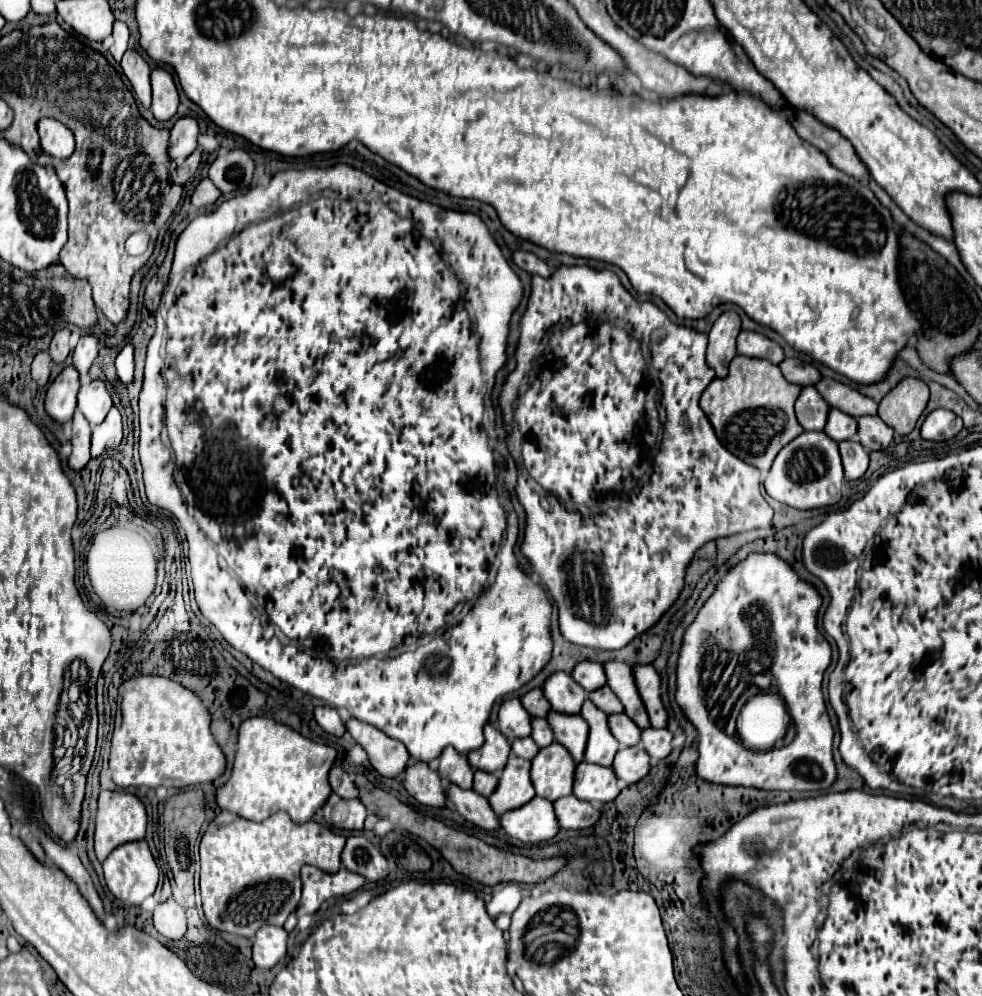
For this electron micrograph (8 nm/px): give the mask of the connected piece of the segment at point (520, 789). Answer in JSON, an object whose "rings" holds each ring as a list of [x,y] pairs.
{"rings":[[[510,755],[506,769],[500,773],[496,791],[488,797],[492,809],[502,815],[526,805],[534,795],[534,785],[530,781],[530,761]]]}

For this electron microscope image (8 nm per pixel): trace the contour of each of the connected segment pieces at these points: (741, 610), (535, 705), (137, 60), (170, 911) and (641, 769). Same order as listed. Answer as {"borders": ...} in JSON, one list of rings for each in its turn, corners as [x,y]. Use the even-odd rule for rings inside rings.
{"borders":[[[[752,553],[730,569],[702,607],[684,635],[676,691],[678,705],[700,731],[698,777],[718,785],[742,785],[766,791],[822,791],[832,787],[836,781],[832,759],[834,729],[822,695],[822,677],[830,665],[830,643],[816,625],[820,605],[822,597],[818,591],[800,581],[786,561],[770,553]],[[772,653],[778,653],[778,659],[770,665],[770,673],[780,697],[786,701],[796,737],[780,749],[748,751],[730,735],[726,717],[726,707],[732,707],[732,695],[742,681],[736,663],[744,665],[748,655],[772,657]]],[[[532,689],[532,691],[528,691],[520,701],[522,701],[524,709],[526,709],[532,717],[546,717],[546,715],[550,713],[550,709],[552,709],[550,703],[546,701],[542,689]]],[[[128,49],[122,57],[120,67],[122,67],[122,73],[128,77],[128,81],[132,83],[132,89],[134,89],[134,95],[136,95],[138,103],[144,109],[148,109],[150,107],[150,97],[152,97],[148,63],[144,61],[144,57],[138,51]]],[[[160,903],[154,911],[154,927],[156,931],[170,939],[170,941],[178,941],[186,935],[186,927],[188,927],[188,921],[186,921],[186,915],[176,915],[178,907],[174,903]]],[[[634,745],[634,747],[622,747],[618,753],[616,753],[616,759],[614,759],[614,771],[616,771],[616,777],[620,781],[624,781],[626,785],[634,785],[638,783],[642,777],[646,777],[652,769],[650,765],[650,757],[648,753],[644,751],[642,745]]]]}

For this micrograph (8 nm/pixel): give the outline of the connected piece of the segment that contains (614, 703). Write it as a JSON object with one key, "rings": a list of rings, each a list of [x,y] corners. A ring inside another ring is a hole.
{"rings":[[[604,687],[604,689],[596,689],[590,693],[590,699],[592,703],[602,709],[604,713],[612,715],[612,713],[622,713],[624,711],[624,705],[620,705],[620,699],[616,697],[616,693],[612,693],[610,687]]]}

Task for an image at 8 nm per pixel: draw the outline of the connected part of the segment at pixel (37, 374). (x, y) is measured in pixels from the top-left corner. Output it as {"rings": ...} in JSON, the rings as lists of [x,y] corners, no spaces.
{"rings":[[[40,351],[36,357],[34,357],[34,363],[32,363],[32,379],[44,387],[48,383],[48,377],[50,377],[50,369],[52,369],[52,359],[46,351]]]}

